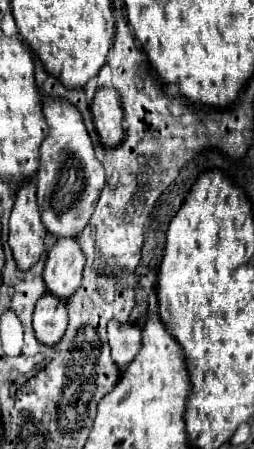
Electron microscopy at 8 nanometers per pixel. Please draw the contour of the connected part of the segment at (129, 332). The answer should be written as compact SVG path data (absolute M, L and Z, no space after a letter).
M108 323L108 337L110 337L110 349L116 365L124 369L138 353L142 345L142 329L132 323Z

